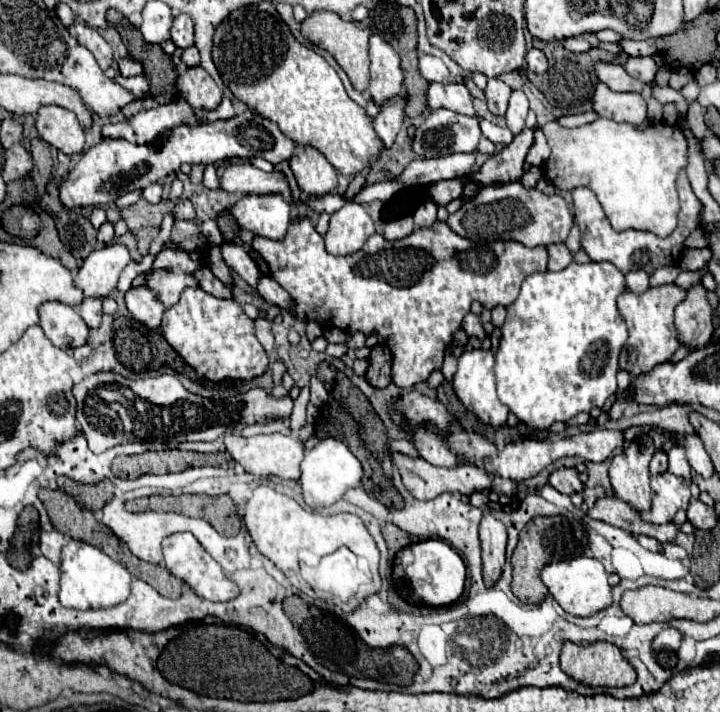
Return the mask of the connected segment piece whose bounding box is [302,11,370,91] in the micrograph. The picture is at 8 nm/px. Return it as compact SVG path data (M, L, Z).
M314 11L312 15L308 15L304 19L302 35L310 43L326 49L338 61L338 65L346 71L346 75L350 77L356 91L364 91L368 87L368 83L370 83L370 73L368 73L368 69L370 69L370 61L368 61L370 29L368 27L364 27L358 21L344 21L332 11Z

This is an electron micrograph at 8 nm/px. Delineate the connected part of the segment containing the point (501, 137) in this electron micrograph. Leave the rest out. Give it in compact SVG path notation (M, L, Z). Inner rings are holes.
M488 121L482 123L482 133L484 133L484 137L488 137L496 145L508 145L514 137L508 127L498 127L498 125L488 123Z

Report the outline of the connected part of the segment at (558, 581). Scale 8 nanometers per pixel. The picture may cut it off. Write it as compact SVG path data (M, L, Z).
M580 555L580 557L574 557L570 561L548 563L542 569L542 581L548 587L550 595L562 605L562 609L572 613L572 615L588 617L588 615L594 615L594 613L612 605L608 575L604 571L604 565L594 557Z

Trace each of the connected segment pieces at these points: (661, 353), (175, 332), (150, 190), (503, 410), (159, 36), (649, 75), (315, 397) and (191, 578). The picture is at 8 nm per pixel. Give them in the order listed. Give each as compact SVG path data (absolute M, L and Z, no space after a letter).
M666 283L660 287L650 287L642 295L624 291L618 297L618 311L628 325L628 341L620 351L620 369L628 371L630 375L640 375L652 371L656 365L666 363L672 353L680 347L676 339L676 329L672 323L674 307L684 299L684 289L674 283Z
M200 287L184 289L180 301L164 311L162 335L200 377L210 381L248 381L268 367L268 355L254 335L254 321L234 299L214 297Z
M152 183L144 189L144 199L148 203L160 203L162 201L162 185L160 183Z
M470 349L464 351L458 359L458 371L452 379L454 391L458 395L458 399L464 403L464 407L468 411L472 411L480 421L490 423L492 427L500 427L506 423L508 417L508 407L504 403L500 403L498 395L496 395L496 377L492 373L492 365L494 365L494 353L492 349Z
M148 1L144 11L142 11L142 25L140 31L144 35L146 43L158 43L162 45L164 41L170 39L170 27L172 27L172 9L162 3L162 1Z
M630 57L624 67L632 77L640 79L642 83L650 83L654 79L656 69L658 69L652 57Z
M310 375L310 403L320 407L324 401L326 401L328 393L324 389L324 385L320 383L320 379L316 375Z
M174 533L174 535L166 537L164 543L162 543L162 549L164 549L164 565L166 565L166 569L174 577L186 581L194 589L196 595L200 595L200 597L204 597L208 601L232 601L232 599L238 597L238 593L240 593L238 585L224 575L220 563L216 563L204 551L204 547L198 543L198 539L192 533Z

